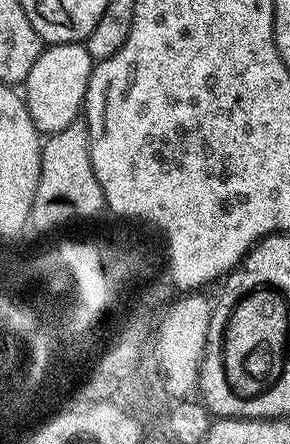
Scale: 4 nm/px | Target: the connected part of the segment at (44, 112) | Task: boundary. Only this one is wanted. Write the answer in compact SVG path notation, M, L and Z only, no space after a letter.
M83 43L54 44L41 51L38 62L34 62L22 85L24 103L28 105L28 113L37 132L51 134L65 130L66 126L78 119L93 67L94 61Z

